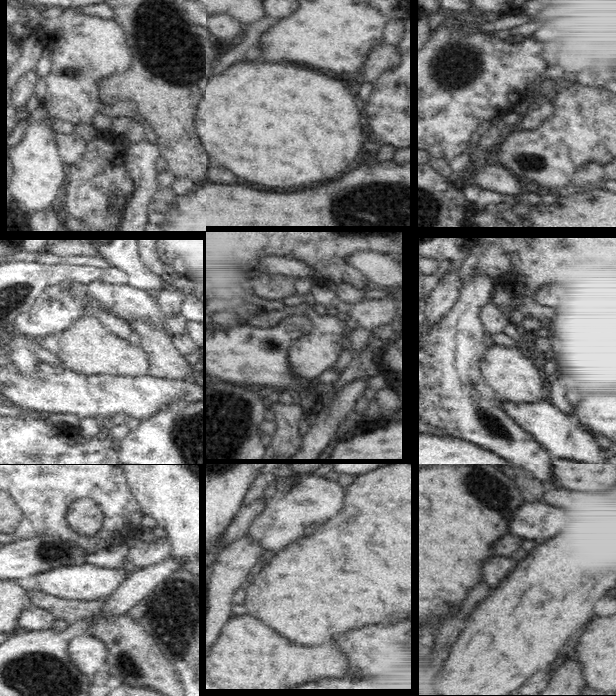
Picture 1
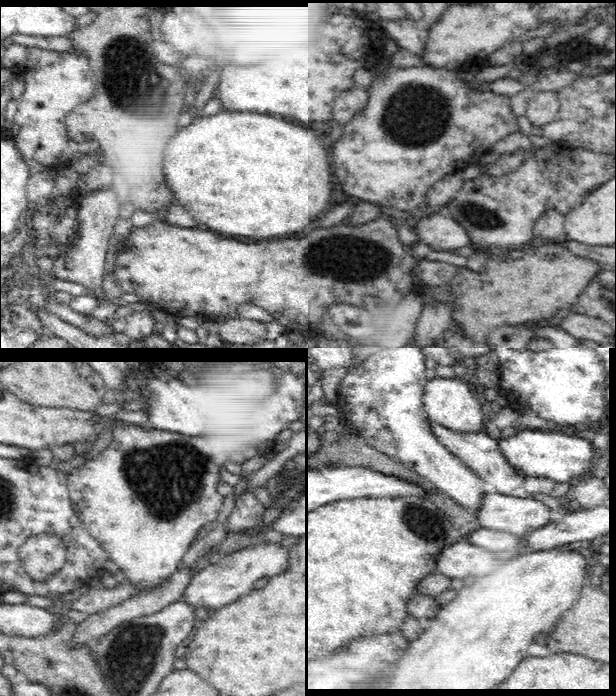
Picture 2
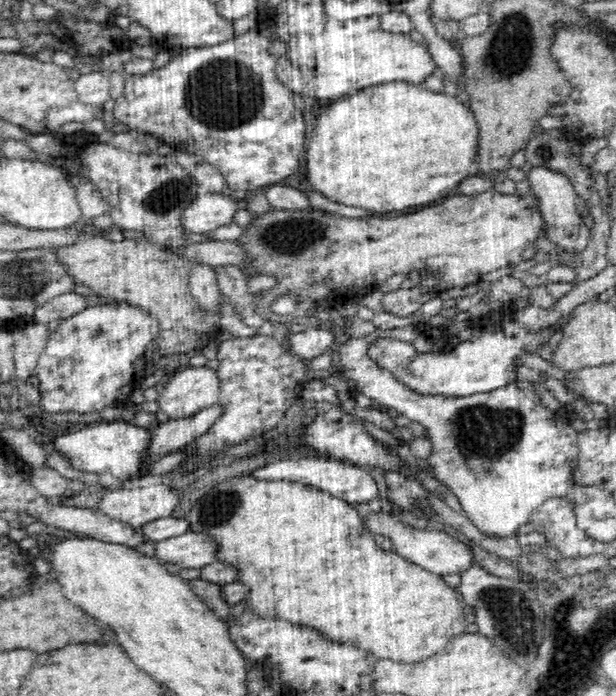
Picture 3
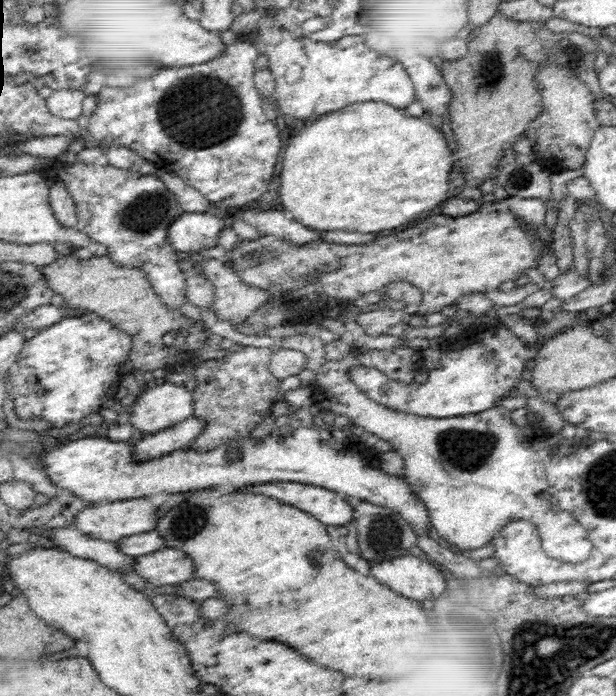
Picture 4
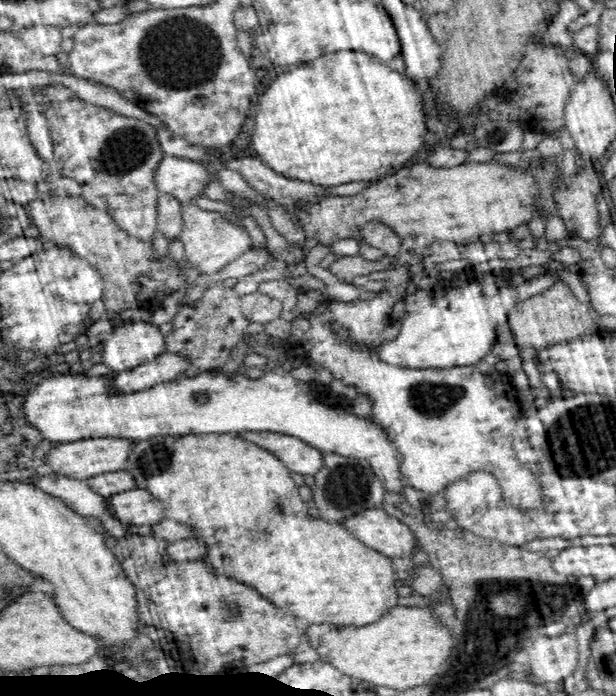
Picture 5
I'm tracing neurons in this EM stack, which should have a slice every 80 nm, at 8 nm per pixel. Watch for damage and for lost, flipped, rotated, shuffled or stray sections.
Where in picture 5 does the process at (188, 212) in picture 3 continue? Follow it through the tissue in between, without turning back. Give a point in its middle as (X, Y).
(180, 177)

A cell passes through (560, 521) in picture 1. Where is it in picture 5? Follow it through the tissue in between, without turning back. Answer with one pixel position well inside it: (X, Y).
(134, 508)

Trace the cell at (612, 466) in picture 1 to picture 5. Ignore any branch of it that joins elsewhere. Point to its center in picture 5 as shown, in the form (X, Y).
(84, 459)

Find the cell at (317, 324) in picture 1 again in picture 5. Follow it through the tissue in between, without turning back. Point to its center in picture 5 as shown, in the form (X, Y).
(444, 423)

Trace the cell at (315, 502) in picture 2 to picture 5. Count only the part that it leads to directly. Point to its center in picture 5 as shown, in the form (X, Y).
(299, 458)

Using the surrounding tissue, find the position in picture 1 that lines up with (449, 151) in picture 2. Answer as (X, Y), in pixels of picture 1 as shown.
(488, 99)

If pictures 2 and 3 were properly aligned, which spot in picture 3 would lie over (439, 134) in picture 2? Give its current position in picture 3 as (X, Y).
(199, 114)

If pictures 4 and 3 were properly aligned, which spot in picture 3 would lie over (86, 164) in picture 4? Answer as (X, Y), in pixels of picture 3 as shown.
(111, 149)

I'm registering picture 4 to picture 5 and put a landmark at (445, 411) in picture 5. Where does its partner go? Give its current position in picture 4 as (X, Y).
(480, 458)

